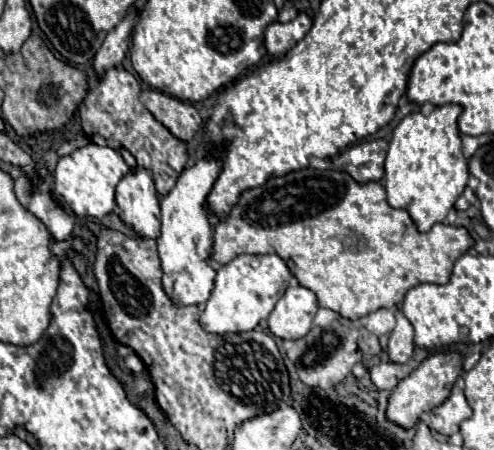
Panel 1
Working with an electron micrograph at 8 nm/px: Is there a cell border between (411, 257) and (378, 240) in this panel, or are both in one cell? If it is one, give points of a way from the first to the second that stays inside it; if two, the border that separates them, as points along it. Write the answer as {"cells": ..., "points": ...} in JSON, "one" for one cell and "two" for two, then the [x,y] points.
{"cells":"one","points":[[391,255]]}

